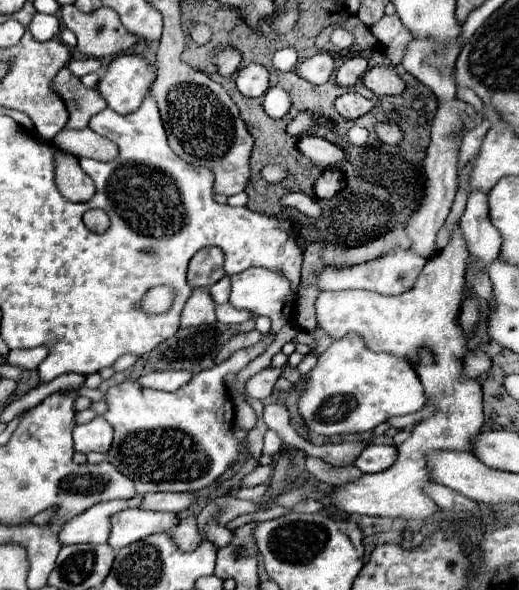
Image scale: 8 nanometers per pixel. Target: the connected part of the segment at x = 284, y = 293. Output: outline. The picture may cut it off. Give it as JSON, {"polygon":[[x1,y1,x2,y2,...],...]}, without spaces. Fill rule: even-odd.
{"polygon":[[247,268,245,272,239,272,235,276,231,276,231,298,229,302,235,308,243,308,243,310,251,310,255,316,267,316,271,318,271,330,279,332,281,326,285,324,281,310,287,304,293,304,295,298,299,296,299,288,293,288,291,282,287,282,287,276,279,270,263,270,263,268]]}

